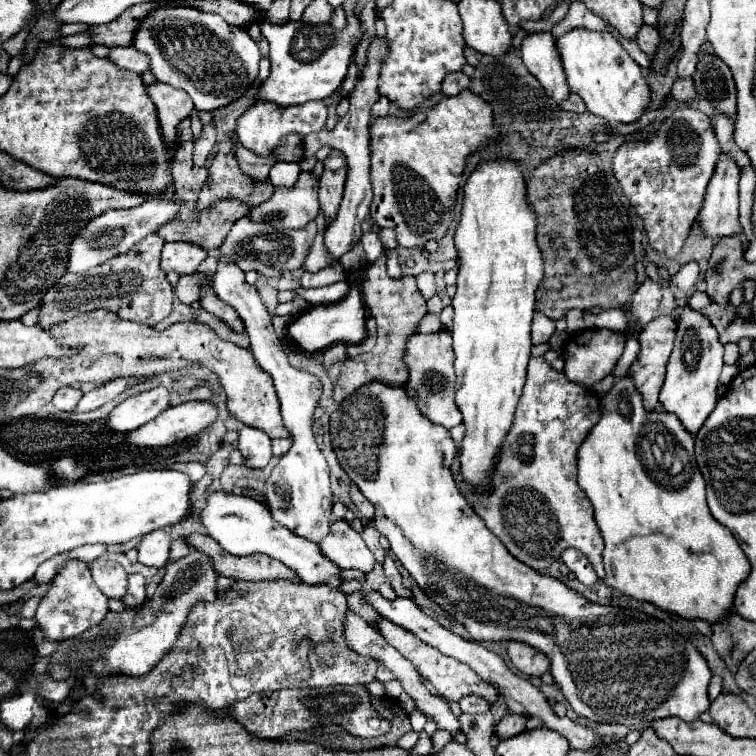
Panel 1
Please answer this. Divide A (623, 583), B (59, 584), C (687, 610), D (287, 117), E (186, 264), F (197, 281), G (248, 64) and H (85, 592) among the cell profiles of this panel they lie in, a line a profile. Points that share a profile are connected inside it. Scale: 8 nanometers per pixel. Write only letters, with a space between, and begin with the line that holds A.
A C
B H
D
E
F
G

